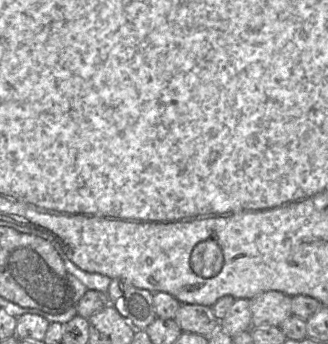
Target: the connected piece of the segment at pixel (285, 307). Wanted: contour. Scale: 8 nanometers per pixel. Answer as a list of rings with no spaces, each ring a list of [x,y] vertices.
[[[267,291],[250,299],[251,328],[278,326],[292,315],[291,297]]]

